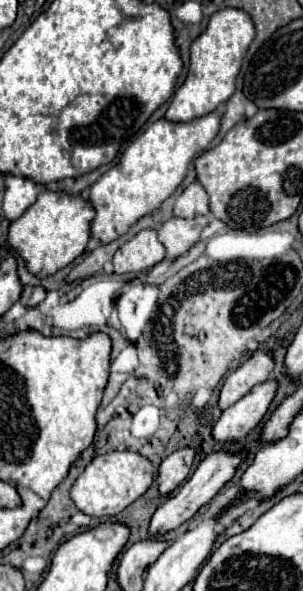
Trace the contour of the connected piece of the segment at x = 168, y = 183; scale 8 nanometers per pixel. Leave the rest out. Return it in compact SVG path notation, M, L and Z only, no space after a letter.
M211 112L207 116L201 116L197 120L185 122L185 124L173 124L169 120L157 120L153 124L147 126L147 130L135 138L127 150L121 154L119 164L115 164L111 170L107 170L87 192L87 200L89 204L95 208L95 218L91 220L91 238L99 240L101 244L109 244L113 240L117 240L119 236L123 236L139 218L151 214L153 210L157 210L163 200L167 200L177 186L183 182L185 174L187 174L187 166L193 158L199 156L199 152L203 152L211 140L217 136L219 132L219 112Z

